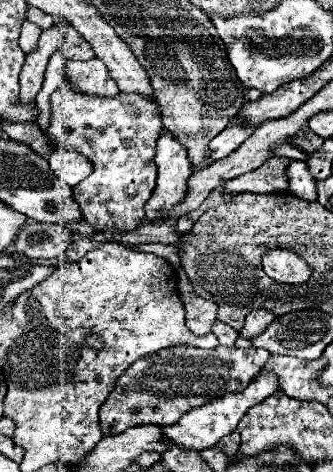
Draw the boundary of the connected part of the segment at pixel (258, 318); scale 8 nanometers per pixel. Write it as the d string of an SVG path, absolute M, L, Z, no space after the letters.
M252 311L252 313L246 317L246 323L244 323L240 335L246 337L246 339L252 339L252 337L264 333L266 327L268 327L272 321L274 321L274 315L272 315L272 313L268 313L268 311Z

